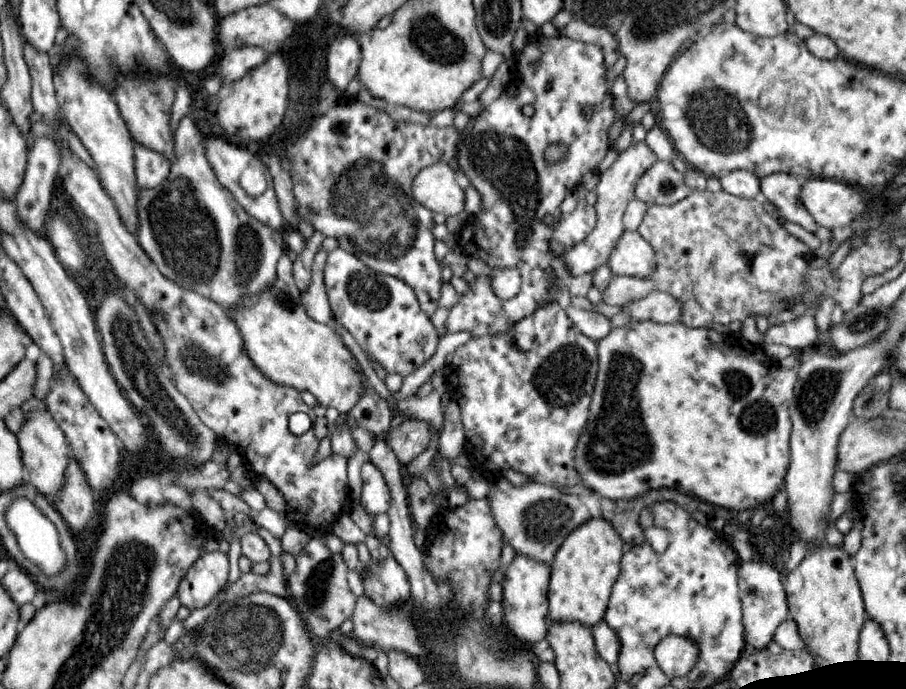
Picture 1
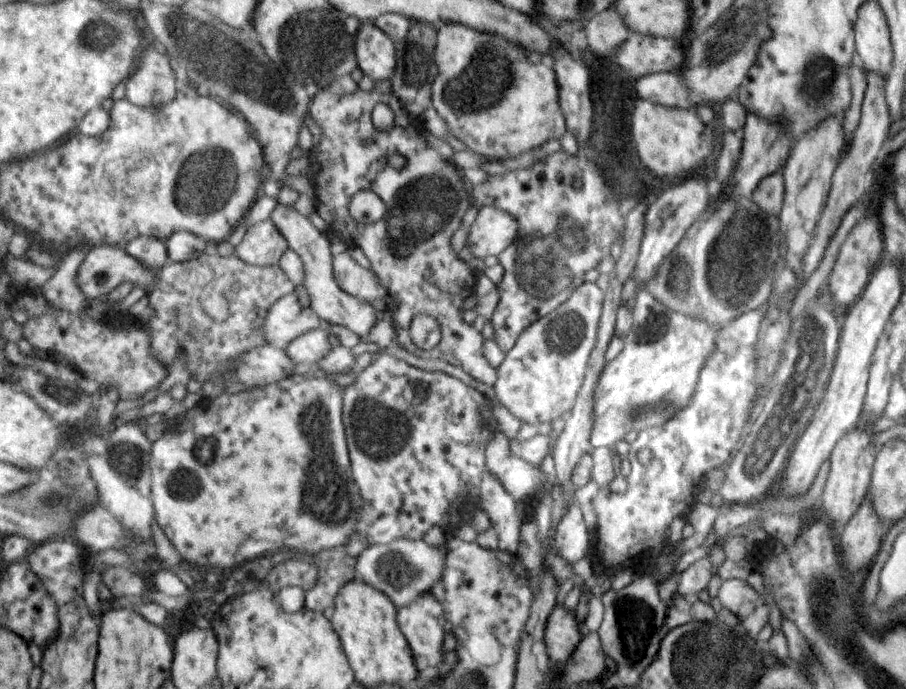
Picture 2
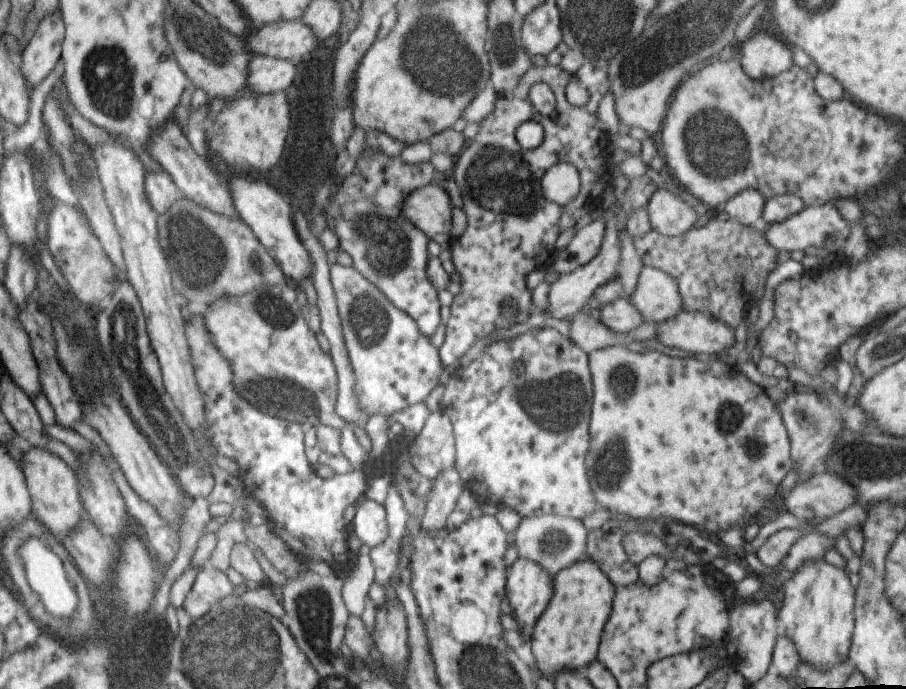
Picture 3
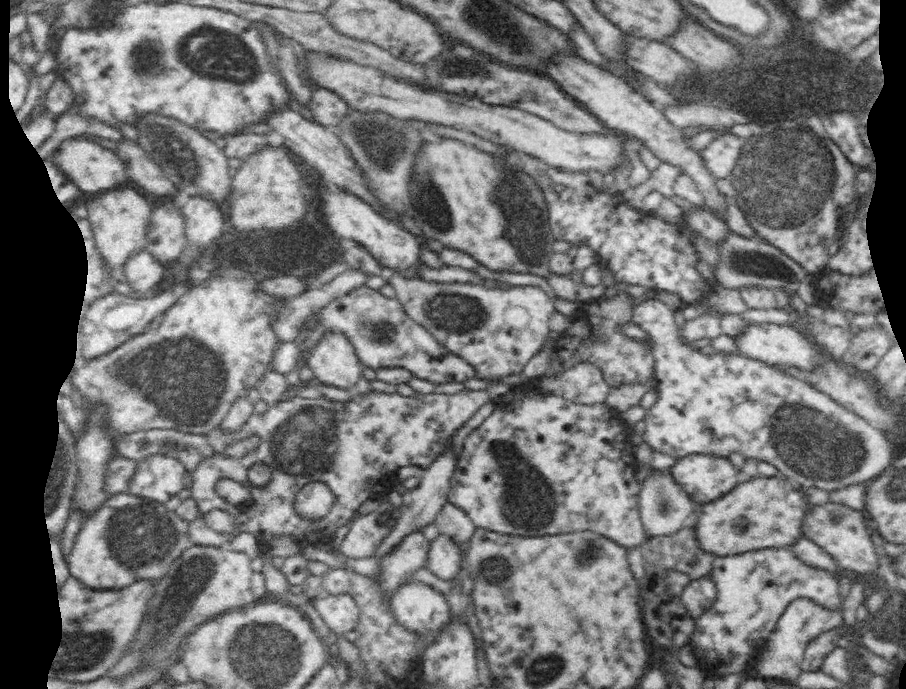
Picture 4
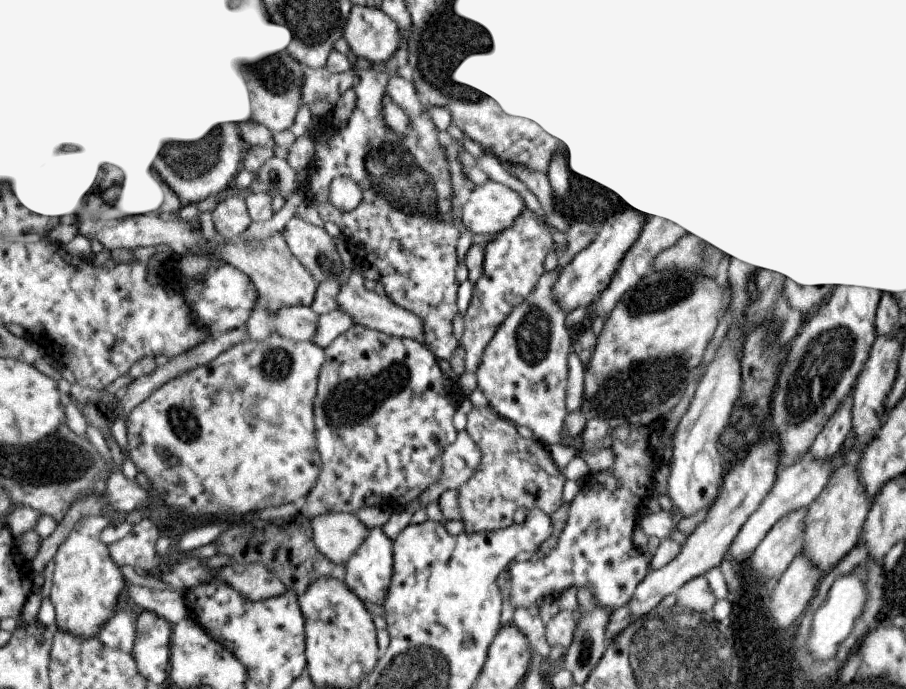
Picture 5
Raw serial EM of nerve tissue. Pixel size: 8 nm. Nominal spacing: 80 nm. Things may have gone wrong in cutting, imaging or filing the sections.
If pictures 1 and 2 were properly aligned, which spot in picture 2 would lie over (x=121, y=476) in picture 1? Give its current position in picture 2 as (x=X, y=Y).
(x=823, y=495)

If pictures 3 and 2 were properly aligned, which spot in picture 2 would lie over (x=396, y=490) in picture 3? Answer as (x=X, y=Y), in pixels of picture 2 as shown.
(x=545, y=509)

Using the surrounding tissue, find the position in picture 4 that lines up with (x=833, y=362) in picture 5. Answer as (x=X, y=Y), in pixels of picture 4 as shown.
(x=493, y=16)

